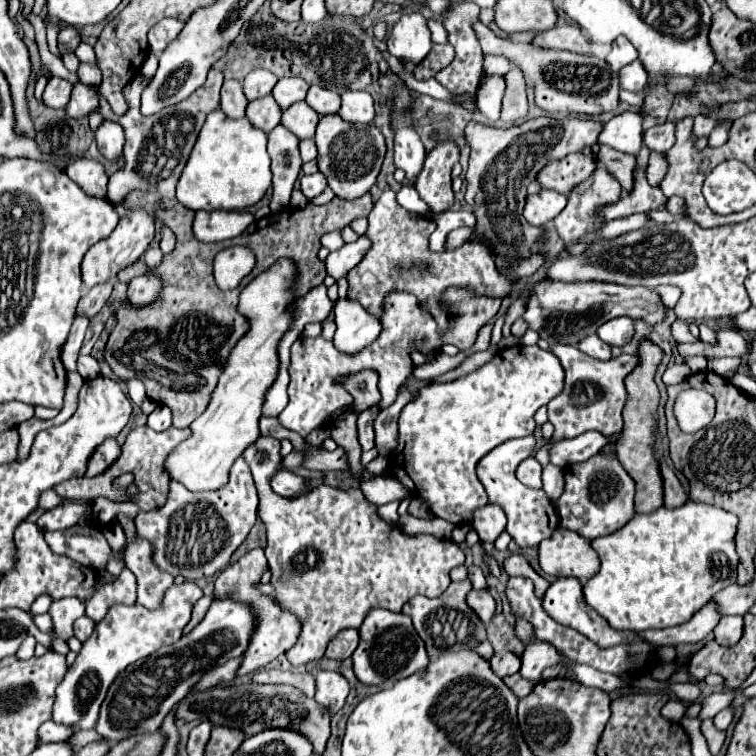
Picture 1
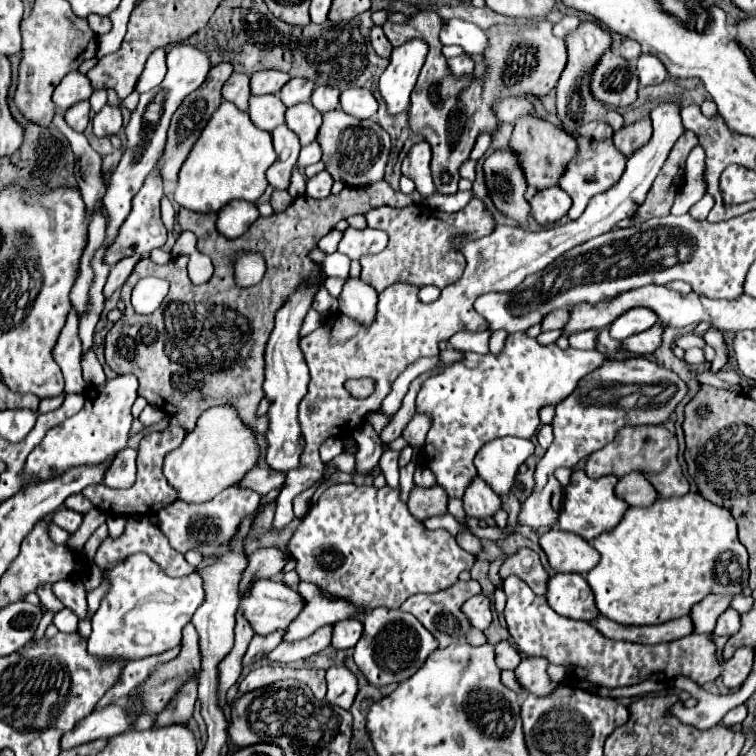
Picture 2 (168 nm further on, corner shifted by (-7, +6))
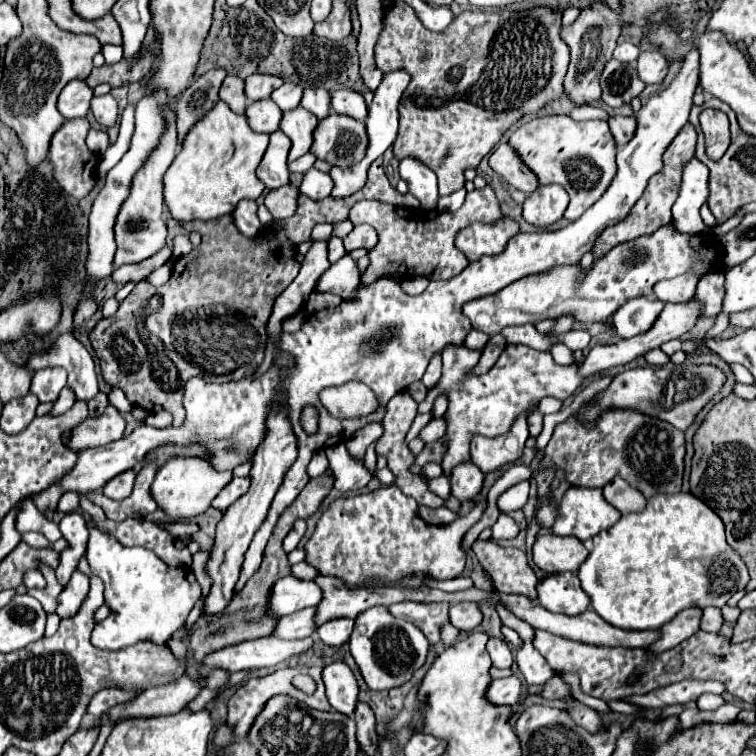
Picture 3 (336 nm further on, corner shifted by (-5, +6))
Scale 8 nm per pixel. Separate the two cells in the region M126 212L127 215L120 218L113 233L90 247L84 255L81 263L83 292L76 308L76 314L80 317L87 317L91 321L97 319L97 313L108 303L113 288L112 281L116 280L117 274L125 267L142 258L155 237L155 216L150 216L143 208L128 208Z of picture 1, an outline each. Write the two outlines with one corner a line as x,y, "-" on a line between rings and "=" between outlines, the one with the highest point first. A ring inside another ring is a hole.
128,208
126,212
127,215
120,218
113,233
100,243
90,247
87,254
84,255
81,263
83,289
88,290
94,285
116,280
117,274
123,271
125,267
129,267
129,265
140,260
150,247
150,243
156,234
155,216
150,216
147,210
143,208
=
112,281
94,285
91,289
83,289
82,296
76,308
76,314
87,317
91,321
97,319
96,315
108,303
112,292

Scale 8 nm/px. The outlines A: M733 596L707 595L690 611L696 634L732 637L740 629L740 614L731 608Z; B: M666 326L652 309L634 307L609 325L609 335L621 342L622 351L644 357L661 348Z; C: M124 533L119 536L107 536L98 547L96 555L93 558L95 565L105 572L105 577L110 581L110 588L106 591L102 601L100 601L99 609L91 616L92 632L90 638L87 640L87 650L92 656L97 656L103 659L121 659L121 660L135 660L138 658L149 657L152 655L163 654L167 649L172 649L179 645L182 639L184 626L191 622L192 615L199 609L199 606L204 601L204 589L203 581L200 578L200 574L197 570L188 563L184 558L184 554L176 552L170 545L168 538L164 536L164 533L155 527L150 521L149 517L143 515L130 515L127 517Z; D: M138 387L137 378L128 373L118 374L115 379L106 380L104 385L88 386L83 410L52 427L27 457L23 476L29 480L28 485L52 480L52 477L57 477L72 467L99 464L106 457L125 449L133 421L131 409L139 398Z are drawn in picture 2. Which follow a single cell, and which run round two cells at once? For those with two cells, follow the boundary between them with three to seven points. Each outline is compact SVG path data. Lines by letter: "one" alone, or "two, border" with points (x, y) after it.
A: two, border (730, 608), (726, 608), (717, 617), (711, 633)
B: two, border (659, 322), (655, 322), (646, 330), (628, 336), (621, 342)
C: two, border (195, 570), (183, 576), (170, 576), (145, 552), (138, 551), (118, 560), (104, 571)
D: one

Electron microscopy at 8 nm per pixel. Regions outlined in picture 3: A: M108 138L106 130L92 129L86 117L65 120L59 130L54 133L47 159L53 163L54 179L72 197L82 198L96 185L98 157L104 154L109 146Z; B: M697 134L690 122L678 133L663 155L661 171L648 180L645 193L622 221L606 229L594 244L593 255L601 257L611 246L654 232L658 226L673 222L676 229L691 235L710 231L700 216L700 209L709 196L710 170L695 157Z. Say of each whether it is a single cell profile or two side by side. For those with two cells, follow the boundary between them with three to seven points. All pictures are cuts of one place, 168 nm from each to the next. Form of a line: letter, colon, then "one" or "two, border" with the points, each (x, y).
A: two, border (90, 127), (84, 141), (98, 156)
B: two, border (694, 156), (683, 166), (681, 171), (678, 195), (670, 209), (672, 221)

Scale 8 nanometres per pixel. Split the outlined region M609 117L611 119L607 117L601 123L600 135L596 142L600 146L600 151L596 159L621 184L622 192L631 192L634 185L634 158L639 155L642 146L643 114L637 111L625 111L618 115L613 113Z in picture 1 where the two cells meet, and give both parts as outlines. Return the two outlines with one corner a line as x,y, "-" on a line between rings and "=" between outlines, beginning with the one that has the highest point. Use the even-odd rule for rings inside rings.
625,111
618,115
613,113
601,123
599,146
612,147
636,158
641,151
643,114
637,111
=
600,146
596,159
621,184
622,192
631,192
633,190
635,160
631,155
612,147

